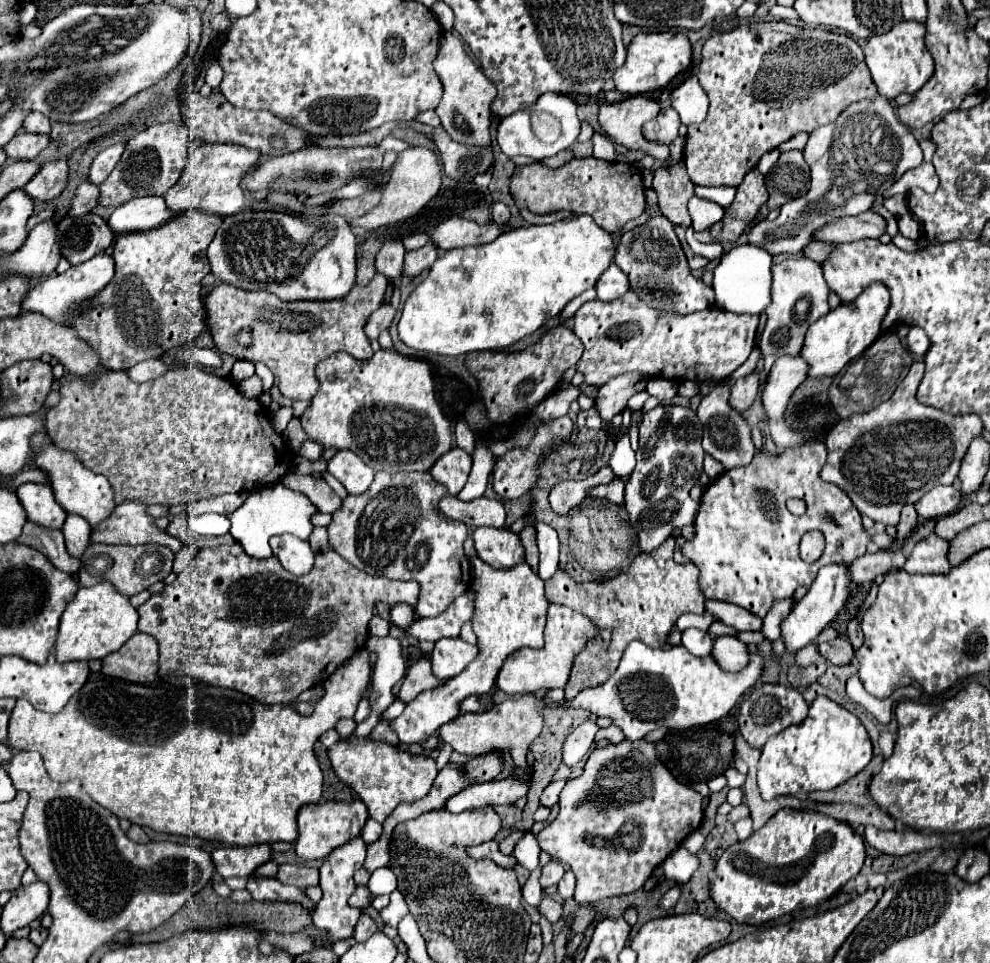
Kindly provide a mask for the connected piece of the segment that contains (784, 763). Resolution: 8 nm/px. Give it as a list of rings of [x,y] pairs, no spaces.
[[[817,697],[799,729],[783,729],[771,737],[761,751],[757,765],[757,785],[765,801],[797,791],[831,791],[863,771],[873,757],[871,739],[861,721],[827,697]]]

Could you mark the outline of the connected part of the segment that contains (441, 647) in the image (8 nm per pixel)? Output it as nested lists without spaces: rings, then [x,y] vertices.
[[[461,637],[439,639],[431,655],[433,673],[441,679],[451,679],[459,675],[477,657],[477,653],[479,653],[479,647],[469,645]]]

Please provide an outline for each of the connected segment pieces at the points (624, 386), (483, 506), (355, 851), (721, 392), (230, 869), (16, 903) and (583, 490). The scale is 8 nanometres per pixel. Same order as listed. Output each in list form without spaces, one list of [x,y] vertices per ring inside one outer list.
[[[623,373],[619,377],[613,377],[607,381],[595,399],[595,407],[599,409],[599,417],[603,423],[611,423],[611,419],[621,413],[629,401],[631,395],[645,391],[647,377],[643,373]]]
[[[445,495],[439,501],[439,511],[449,517],[449,519],[457,519],[461,523],[465,523],[471,529],[477,527],[495,527],[501,529],[505,525],[505,509],[499,501],[495,499],[487,499],[487,497],[479,497],[475,501],[461,501],[457,497]]]
[[[357,837],[357,839],[351,839],[349,843],[341,845],[339,849],[333,849],[333,853],[321,865],[319,887],[323,889],[323,897],[317,903],[317,909],[313,913],[313,925],[323,933],[321,943],[319,943],[321,947],[333,947],[337,941],[347,941],[353,937],[353,929],[361,915],[361,909],[349,907],[347,899],[355,891],[353,873],[363,867],[363,861],[365,861],[365,843],[361,837]]]
[[[717,385],[707,397],[703,397],[699,409],[697,409],[699,419],[703,421],[703,449],[709,453],[713,459],[717,459],[725,469],[733,467],[745,467],[751,463],[755,445],[751,441],[751,427],[743,419],[741,413],[729,407],[729,387],[727,385]]]
[[[253,845],[253,847],[221,847],[211,853],[215,871],[227,877],[249,877],[259,865],[271,859],[269,845]]]
[[[35,881],[33,885],[19,887],[9,903],[3,907],[1,915],[1,929],[5,935],[11,935],[13,931],[27,927],[31,921],[39,919],[49,905],[49,887],[41,881]]]
[[[603,467],[599,469],[595,475],[583,479],[583,481],[563,481],[559,485],[553,487],[551,495],[549,495],[549,503],[553,507],[553,511],[557,513],[569,513],[573,509],[573,505],[583,503],[585,495],[597,487],[597,485],[607,485],[613,479],[617,479],[617,475],[613,473],[611,467]]]

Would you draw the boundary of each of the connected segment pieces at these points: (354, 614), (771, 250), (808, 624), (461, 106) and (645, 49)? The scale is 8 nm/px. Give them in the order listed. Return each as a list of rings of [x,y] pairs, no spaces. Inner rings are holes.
[[[235,543],[229,547],[221,545],[221,547],[213,547],[213,549],[201,549],[197,553],[197,557],[191,561],[191,565],[183,573],[179,573],[171,585],[167,585],[159,595],[153,595],[137,611],[139,611],[139,631],[147,633],[159,641],[159,675],[161,677],[165,677],[165,675],[195,675],[203,683],[209,683],[215,687],[235,689],[239,693],[253,697],[255,701],[261,701],[263,705],[273,705],[273,703],[291,703],[297,699],[297,695],[311,689],[315,685],[315,681],[317,683],[327,681],[329,675],[333,675],[333,671],[345,659],[349,659],[357,649],[361,649],[367,641],[369,621],[373,617],[373,607],[377,603],[385,603],[389,607],[393,607],[397,603],[407,603],[409,607],[415,607],[417,599],[419,599],[419,585],[415,581],[391,581],[387,577],[371,577],[369,573],[363,573],[363,571],[351,567],[335,551],[317,553],[313,569],[307,575],[295,577],[295,575],[287,573],[275,557],[269,557],[269,559],[249,557],[247,553],[243,553],[243,547],[239,543]]]
[[[875,97],[875,99],[867,99],[867,101],[859,101],[855,105],[851,105],[849,109],[845,109],[839,119],[835,123],[829,125],[821,125],[819,129],[815,129],[809,135],[809,141],[803,149],[805,161],[811,167],[811,189],[807,193],[805,199],[791,199],[781,207],[781,213],[777,219],[769,221],[763,219],[759,223],[755,223],[749,231],[747,231],[747,243],[763,247],[769,255],[777,255],[777,253],[799,253],[801,249],[807,247],[807,243],[811,241],[811,233],[825,225],[827,221],[845,217],[845,215],[857,215],[863,211],[869,211],[871,205],[881,199],[881,195],[909,169],[917,167],[923,163],[923,153],[921,147],[917,143],[917,139],[913,137],[911,129],[907,129],[895,115],[891,103],[885,97]]]
[[[833,563],[833,565],[819,569],[819,575],[817,575],[815,583],[809,587],[807,595],[795,603],[795,607],[791,609],[791,613],[785,617],[785,621],[781,625],[781,635],[785,639],[789,653],[797,653],[801,647],[809,645],[835,619],[835,615],[843,609],[843,605],[849,597],[849,587],[851,587],[851,575],[849,575],[847,565]]]
[[[445,33],[440,39],[439,55],[433,66],[443,83],[443,99],[439,107],[435,109],[443,129],[447,135],[463,145],[479,145],[479,147],[491,147],[489,139],[489,125],[491,125],[491,103],[497,97],[495,85],[483,75],[483,71],[475,65],[475,61],[467,55],[463,47],[463,39],[451,33]]]
[[[639,33],[627,47],[627,59],[613,75],[615,89],[623,95],[643,95],[665,87],[691,63],[691,43],[683,33]]]

